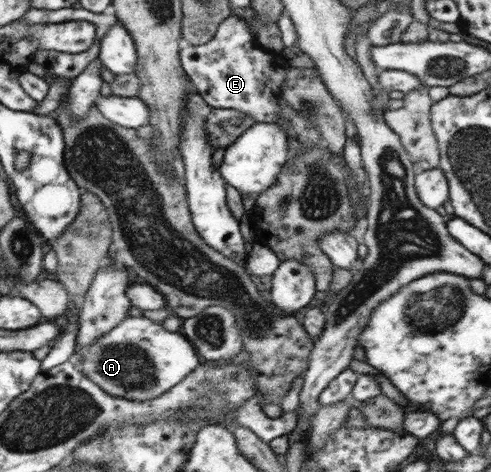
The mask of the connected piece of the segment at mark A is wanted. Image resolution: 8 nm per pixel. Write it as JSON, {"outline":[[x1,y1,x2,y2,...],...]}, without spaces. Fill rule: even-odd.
{"outline":[[128,316,112,330,97,338,91,345,78,349,73,360,78,370,106,394,140,402,154,400,184,381,199,365,201,359,192,343,182,332,166,330,161,323,152,322,143,316]]}

